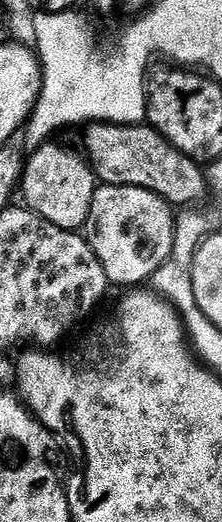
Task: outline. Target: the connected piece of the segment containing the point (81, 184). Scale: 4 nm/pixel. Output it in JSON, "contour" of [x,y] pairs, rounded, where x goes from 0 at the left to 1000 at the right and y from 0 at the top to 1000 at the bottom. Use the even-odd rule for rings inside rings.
{"contour":[[[203,274],[171,289],[131,295],[113,303],[99,326],[99,345],[90,349],[90,377],[108,383],[113,398],[140,400],[162,412],[216,420],[216,427],[252,427],[252,435],[275,439],[365,441],[387,429],[423,364],[432,360],[432,341],[419,324],[405,322],[401,307],[383,299],[347,301],[333,293],[311,293],[297,285],[275,285],[248,274]]]}

